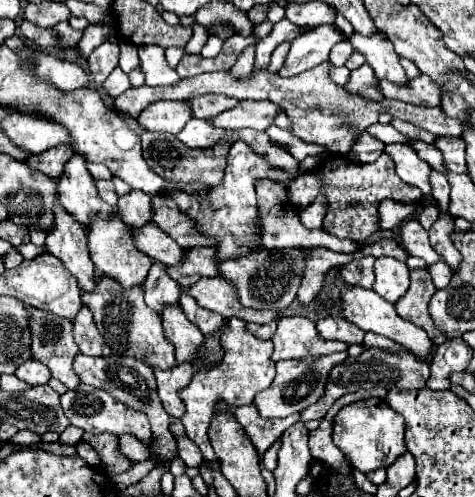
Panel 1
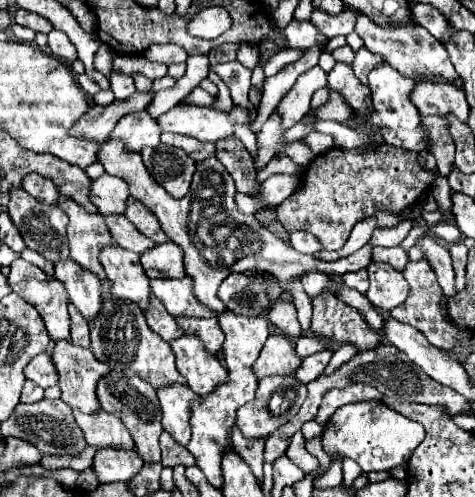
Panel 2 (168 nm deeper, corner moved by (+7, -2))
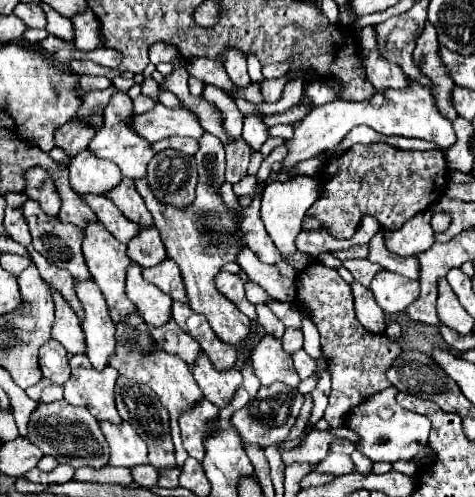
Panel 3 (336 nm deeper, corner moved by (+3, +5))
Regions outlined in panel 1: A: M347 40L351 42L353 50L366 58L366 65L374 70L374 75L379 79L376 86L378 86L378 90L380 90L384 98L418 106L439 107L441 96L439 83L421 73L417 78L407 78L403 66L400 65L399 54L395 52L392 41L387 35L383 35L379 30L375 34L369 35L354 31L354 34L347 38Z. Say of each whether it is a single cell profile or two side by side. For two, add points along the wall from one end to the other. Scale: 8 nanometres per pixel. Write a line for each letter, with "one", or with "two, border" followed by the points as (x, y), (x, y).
A: two, border (379, 79), (391, 80), (396, 84), (405, 84), (409, 79)

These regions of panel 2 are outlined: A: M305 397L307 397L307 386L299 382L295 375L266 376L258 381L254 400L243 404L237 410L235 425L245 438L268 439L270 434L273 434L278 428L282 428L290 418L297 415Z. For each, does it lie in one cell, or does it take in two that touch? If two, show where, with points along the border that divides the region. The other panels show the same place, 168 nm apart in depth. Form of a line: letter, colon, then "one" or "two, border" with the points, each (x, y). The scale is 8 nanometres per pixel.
A: one

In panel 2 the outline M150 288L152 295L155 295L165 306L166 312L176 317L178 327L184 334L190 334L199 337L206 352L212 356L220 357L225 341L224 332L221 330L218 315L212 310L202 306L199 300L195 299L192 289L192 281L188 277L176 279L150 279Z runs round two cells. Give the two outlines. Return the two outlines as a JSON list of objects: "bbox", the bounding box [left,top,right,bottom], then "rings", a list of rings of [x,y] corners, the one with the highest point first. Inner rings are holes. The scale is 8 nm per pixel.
[{"bbox":[150,277,218,318],"rings":[[[188,277],[176,279],[150,279],[152,295],[165,306],[173,317],[211,318],[218,317],[212,310],[195,299],[192,281]]]},{"bbox":[176,316,225,357],"rings":[[[181,316],[176,317],[176,319],[178,327],[181,327],[184,334],[199,337],[206,352],[212,356],[220,357],[225,336],[221,330],[218,317],[203,319]]]}]

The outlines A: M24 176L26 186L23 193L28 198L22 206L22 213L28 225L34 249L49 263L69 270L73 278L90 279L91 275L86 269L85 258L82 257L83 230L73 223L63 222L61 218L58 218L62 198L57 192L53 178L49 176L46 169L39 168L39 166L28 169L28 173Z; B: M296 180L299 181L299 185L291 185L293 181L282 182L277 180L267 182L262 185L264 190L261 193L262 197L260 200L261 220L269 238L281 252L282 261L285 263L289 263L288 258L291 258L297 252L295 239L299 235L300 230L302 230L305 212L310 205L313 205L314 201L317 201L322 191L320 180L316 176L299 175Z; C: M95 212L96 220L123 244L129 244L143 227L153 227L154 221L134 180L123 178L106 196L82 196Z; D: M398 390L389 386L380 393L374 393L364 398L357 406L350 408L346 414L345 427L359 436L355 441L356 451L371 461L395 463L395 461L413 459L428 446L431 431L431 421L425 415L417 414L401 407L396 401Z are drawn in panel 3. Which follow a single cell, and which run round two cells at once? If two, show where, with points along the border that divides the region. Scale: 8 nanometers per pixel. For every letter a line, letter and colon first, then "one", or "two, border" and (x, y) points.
A: two, border (28, 198), (33, 198), (45, 212), (57, 216)
B: one
C: two, border (106, 195), (129, 219), (141, 227)
D: one

